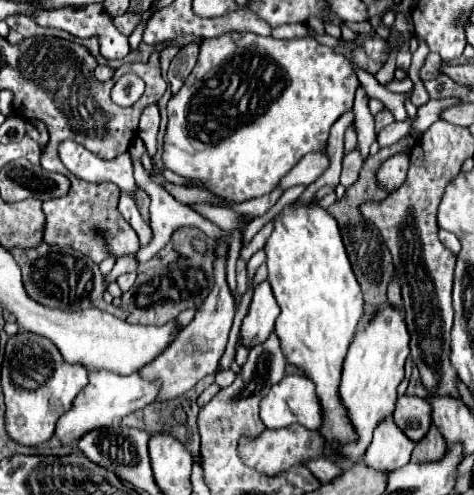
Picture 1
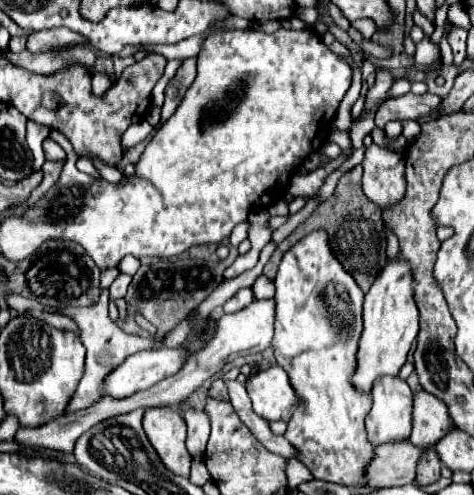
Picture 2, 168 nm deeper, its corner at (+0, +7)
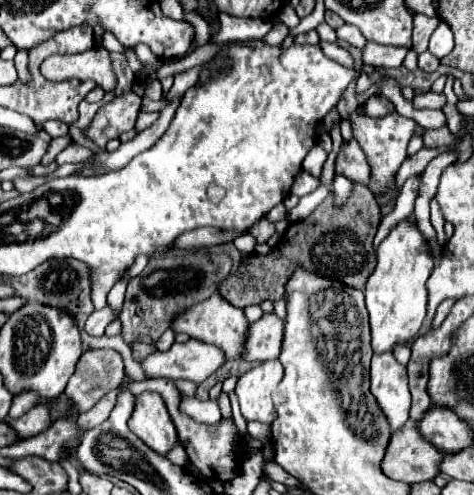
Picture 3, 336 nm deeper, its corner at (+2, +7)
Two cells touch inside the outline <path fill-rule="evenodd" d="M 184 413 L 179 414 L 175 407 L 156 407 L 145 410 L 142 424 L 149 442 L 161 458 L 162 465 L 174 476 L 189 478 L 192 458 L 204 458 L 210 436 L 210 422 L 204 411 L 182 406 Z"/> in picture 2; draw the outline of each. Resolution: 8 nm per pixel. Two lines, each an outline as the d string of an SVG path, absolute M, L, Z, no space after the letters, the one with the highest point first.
M182 406L183 419L187 425L186 446L192 458L204 458L207 442L210 436L210 422L204 411Z
M175 407L145 410L143 430L161 458L162 465L174 476L189 478L192 457L187 450L187 425Z

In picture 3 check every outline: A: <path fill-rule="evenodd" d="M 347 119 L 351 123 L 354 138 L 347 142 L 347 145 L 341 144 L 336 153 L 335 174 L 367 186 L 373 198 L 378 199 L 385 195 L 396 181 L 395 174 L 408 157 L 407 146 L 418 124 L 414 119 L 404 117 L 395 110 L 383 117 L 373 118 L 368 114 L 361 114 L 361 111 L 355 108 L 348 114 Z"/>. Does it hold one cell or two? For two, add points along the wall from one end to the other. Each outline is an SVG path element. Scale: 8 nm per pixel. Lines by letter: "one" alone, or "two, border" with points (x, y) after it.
A: two, border (354, 137), (366, 157), (370, 170), (367, 185)

